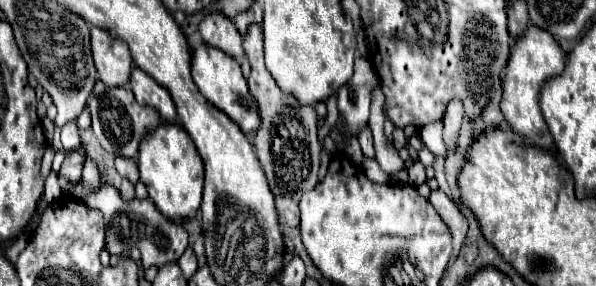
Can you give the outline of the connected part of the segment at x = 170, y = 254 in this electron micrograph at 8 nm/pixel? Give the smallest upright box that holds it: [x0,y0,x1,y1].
[84,182,188,268]

